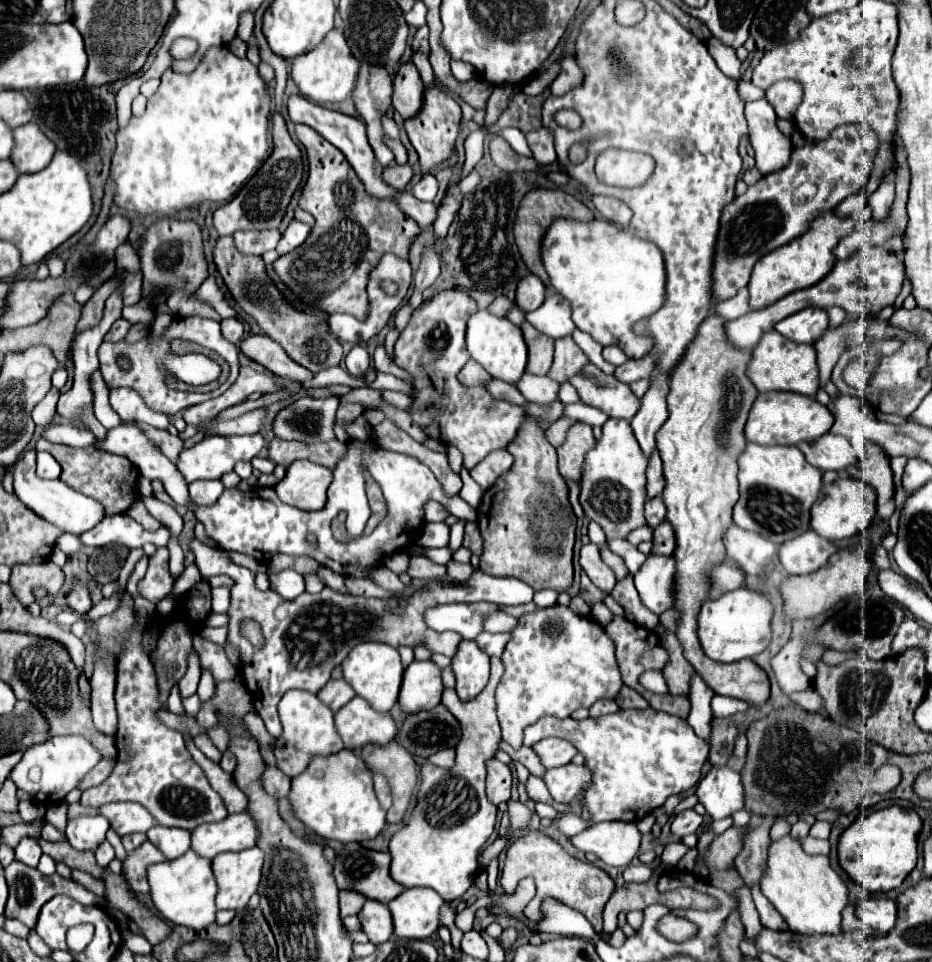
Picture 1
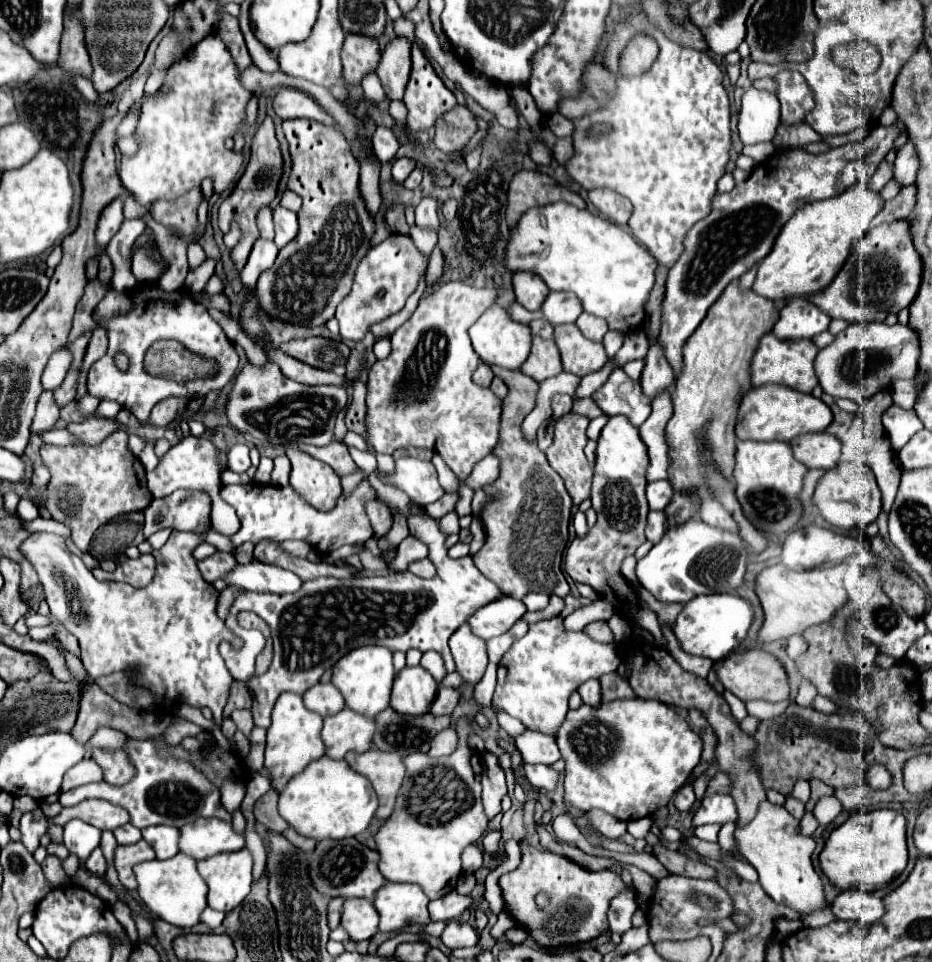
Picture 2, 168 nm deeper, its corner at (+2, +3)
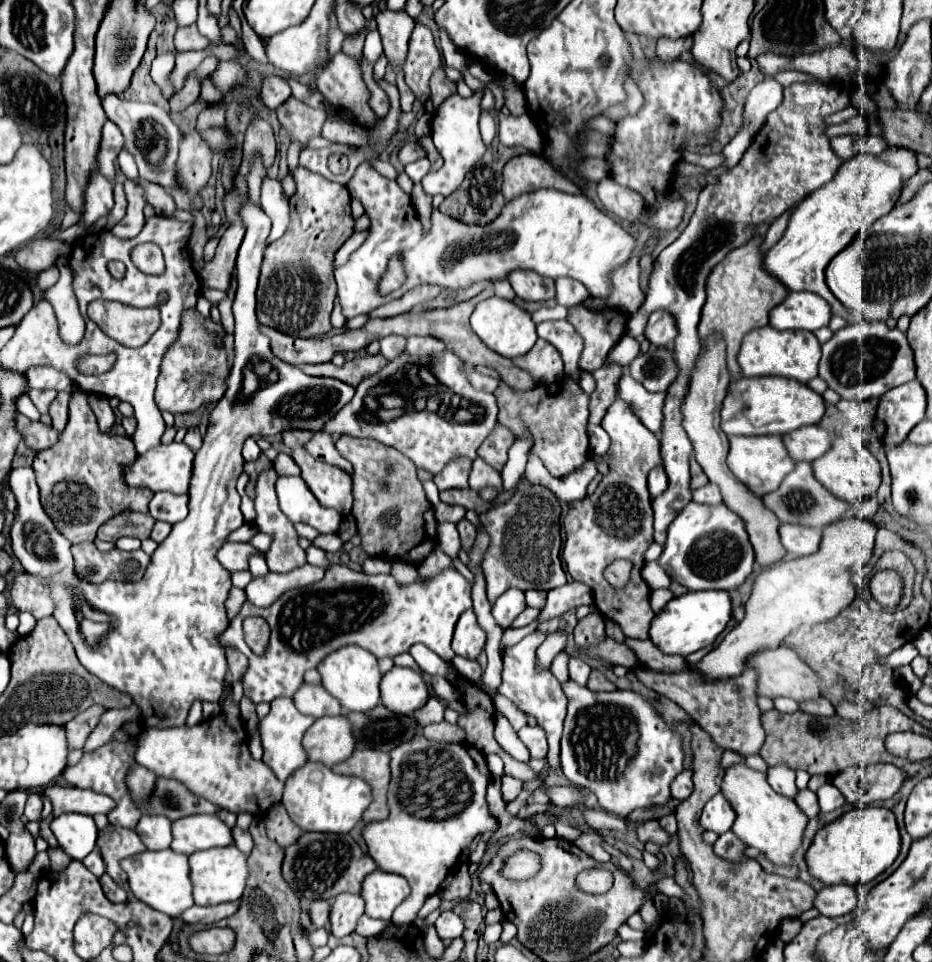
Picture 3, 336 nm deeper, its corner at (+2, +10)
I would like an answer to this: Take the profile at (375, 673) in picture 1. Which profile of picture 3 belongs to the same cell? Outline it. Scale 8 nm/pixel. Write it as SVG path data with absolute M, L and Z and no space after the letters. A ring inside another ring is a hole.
M351 644L331 652L331 656L327 656L319 664L319 674L323 678L323 686L341 702L347 712L367 712L381 702L379 658L373 652L367 652L365 648Z

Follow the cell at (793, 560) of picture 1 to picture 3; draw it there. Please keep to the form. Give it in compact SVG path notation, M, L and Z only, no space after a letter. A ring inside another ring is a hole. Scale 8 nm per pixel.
M781 524L779 536L785 550L793 556L815 554L821 544L821 532L803 524Z

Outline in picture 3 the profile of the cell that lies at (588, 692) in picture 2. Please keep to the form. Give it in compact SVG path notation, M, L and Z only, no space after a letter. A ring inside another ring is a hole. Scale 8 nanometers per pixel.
M569 658L569 676L573 682L585 686L591 674L591 666L587 662L583 662L581 658Z

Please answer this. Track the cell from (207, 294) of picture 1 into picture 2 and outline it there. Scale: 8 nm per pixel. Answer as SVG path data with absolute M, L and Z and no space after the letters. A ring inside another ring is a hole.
M189 243L189 249L187 249L187 259L189 259L189 267L197 267L205 261L205 251L199 243Z

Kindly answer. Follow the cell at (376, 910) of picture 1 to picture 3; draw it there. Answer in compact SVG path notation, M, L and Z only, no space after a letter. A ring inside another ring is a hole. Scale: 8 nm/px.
M339 894L331 906L331 934L337 938L355 932L357 920L365 914L365 902L359 894Z

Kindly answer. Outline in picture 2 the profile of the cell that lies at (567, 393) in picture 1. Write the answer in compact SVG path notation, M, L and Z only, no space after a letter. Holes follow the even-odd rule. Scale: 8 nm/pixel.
M609 359L609 363L605 363L605 365L603 365L603 369L599 369L599 371L595 371L595 373L585 375L585 377L581 379L581 385L579 385L579 389L577 389L575 399L589 397L595 389L599 389L599 387L609 379L609 375L611 375L611 371L613 371L615 367L617 367L617 365L615 365L615 361L613 361L613 359Z

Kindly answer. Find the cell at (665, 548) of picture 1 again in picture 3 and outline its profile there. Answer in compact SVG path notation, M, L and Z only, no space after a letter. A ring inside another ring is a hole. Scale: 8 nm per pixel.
M691 458L691 490L697 490L701 486L707 484L707 476L705 472L701 470L701 466L697 464L695 458Z

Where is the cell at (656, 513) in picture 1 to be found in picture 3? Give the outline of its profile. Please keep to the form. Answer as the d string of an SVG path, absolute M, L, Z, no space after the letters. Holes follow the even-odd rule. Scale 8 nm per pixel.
M657 466L649 472L649 492L651 492L651 498L657 498L659 494L663 494L667 490L667 474L665 474L665 468L663 466Z

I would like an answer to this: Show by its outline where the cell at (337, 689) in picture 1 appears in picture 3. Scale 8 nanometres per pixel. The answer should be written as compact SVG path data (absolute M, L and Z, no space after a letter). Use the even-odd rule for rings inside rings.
M303 684L295 692L293 700L295 700L295 706L299 708L299 712L311 714L315 718L337 716L343 712L339 700L335 696L331 696L321 684Z

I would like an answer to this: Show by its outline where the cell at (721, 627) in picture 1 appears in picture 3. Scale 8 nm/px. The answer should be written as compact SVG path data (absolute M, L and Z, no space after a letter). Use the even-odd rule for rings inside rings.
M703 590L703 592L687 592L667 602L663 612L655 616L651 622L651 640L659 646L665 654L679 654L689 656L701 648L715 644L719 634L727 628L733 616L731 596L725 590Z

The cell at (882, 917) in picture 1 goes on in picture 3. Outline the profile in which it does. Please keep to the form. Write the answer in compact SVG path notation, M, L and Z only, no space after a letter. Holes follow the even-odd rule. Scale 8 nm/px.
M839 884L839 886L825 886L819 896L815 898L815 908L823 914L823 916L843 916L853 912L861 902L865 900L865 896L861 896L855 886L849 884Z

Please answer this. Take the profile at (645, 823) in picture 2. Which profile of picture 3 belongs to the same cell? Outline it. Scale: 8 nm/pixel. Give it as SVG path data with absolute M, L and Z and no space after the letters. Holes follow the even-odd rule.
M649 820L649 822L645 822L643 826L639 826L637 836L639 836L639 840L643 840L643 842L653 840L653 842L659 842L661 846L667 844L667 840L669 840L669 834L659 826L657 820Z

